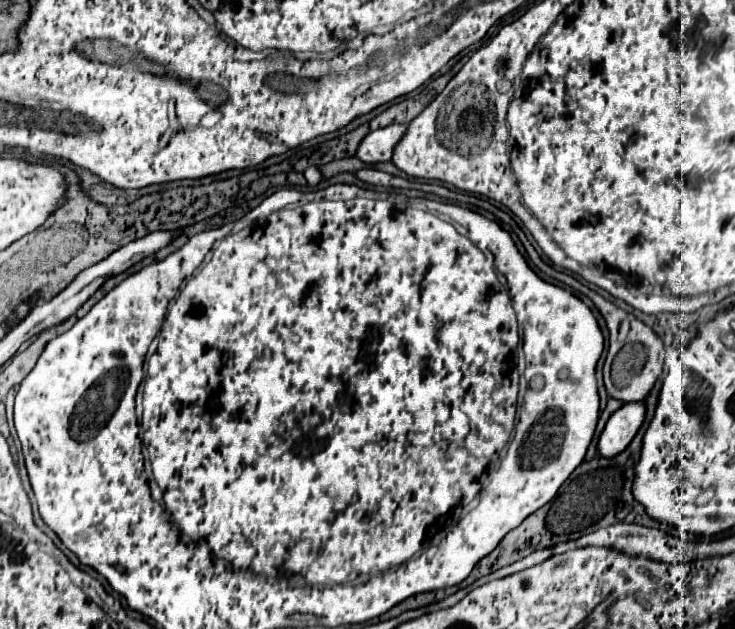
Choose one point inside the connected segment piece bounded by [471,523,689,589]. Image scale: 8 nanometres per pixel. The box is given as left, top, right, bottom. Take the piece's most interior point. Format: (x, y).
(631, 538)

